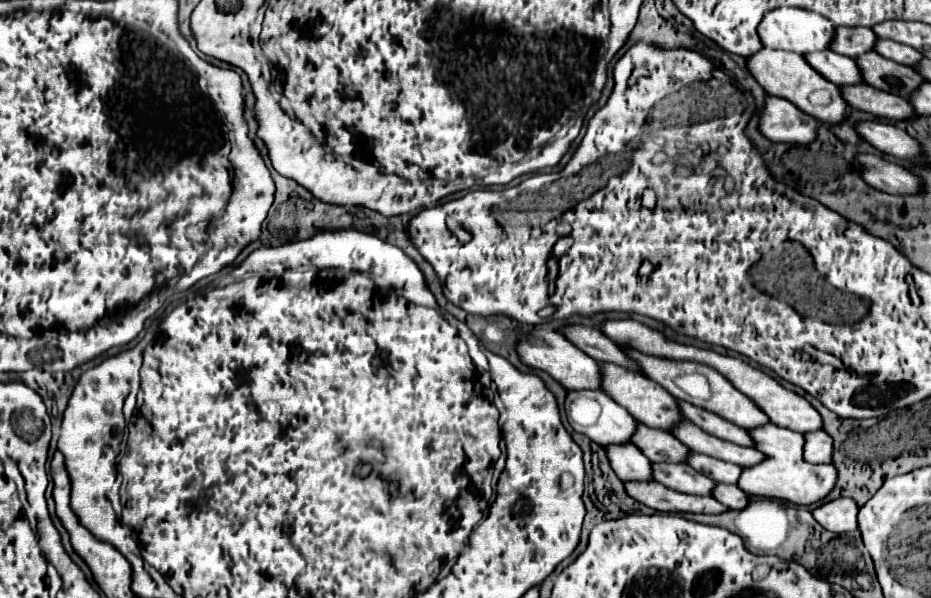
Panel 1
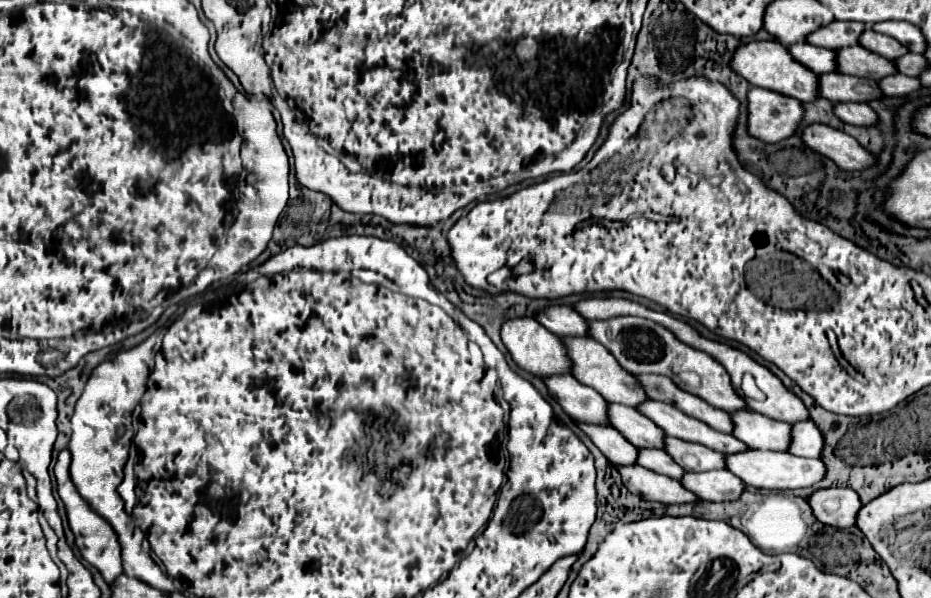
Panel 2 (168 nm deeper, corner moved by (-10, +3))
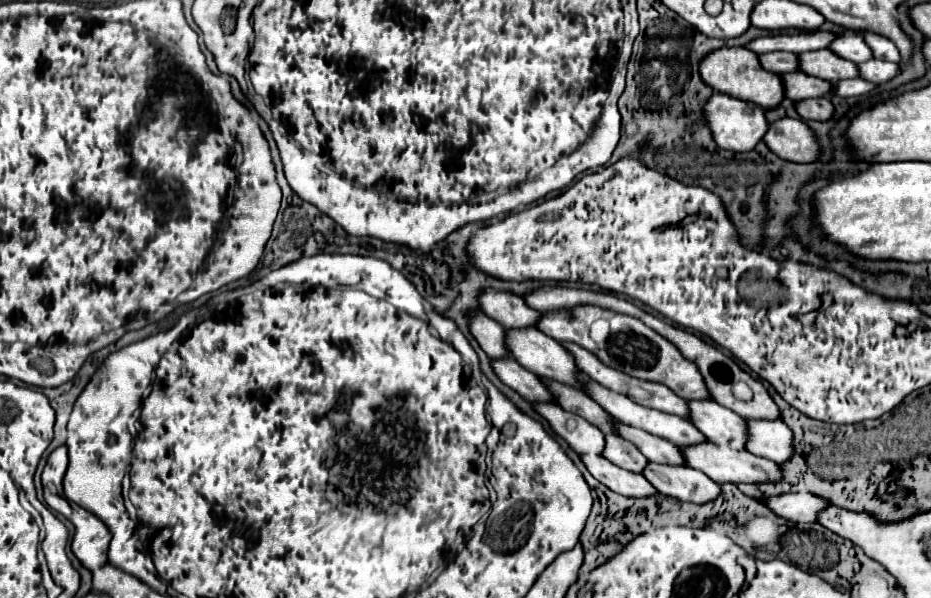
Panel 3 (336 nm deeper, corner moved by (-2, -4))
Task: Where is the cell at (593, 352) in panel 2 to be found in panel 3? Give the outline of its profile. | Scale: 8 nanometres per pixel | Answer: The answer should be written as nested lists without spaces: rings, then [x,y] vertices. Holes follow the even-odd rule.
[[[511,328],[511,330],[505,330],[505,346],[511,352],[511,356],[515,360],[519,360],[519,364],[523,364],[523,368],[527,368],[529,372],[535,372],[535,376],[559,380],[563,384],[569,384],[569,386],[581,390],[581,386],[577,382],[579,370],[575,368],[575,360],[571,360],[571,354],[557,340],[545,336],[537,328]]]

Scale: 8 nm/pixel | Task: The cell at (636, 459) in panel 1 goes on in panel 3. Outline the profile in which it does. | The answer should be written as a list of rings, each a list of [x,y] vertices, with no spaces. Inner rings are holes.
[[[535,402],[533,410],[543,416],[551,430],[557,432],[577,454],[601,454],[603,452],[603,432],[583,420],[581,416],[575,416],[557,404],[545,404],[545,402]]]

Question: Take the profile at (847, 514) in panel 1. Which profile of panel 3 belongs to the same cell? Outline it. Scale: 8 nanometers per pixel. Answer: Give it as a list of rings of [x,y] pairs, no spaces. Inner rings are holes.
[[[779,494],[765,498],[763,504],[769,510],[773,510],[777,516],[783,516],[785,520],[817,522],[819,510],[823,510],[829,502],[813,494]]]

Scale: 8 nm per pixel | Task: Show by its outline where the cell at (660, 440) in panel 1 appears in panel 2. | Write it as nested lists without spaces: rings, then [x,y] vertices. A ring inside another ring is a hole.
[[[613,403],[611,423],[637,449],[665,449],[665,431],[637,409]]]

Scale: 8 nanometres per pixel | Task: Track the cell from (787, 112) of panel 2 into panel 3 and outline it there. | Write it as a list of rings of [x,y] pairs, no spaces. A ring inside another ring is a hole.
[[[715,92],[707,104],[703,106],[703,116],[707,120],[707,126],[713,134],[713,140],[719,148],[723,150],[731,150],[731,152],[749,152],[757,146],[757,142],[761,142],[763,132],[767,132],[767,118],[765,118],[765,110],[757,104],[751,102],[743,102],[737,98],[731,98],[727,94],[719,94]]]

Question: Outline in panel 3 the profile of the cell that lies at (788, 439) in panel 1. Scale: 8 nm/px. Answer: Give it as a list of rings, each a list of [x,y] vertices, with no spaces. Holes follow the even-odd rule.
[[[691,400],[689,404],[689,420],[691,424],[711,442],[725,444],[733,450],[743,450],[745,440],[745,420],[715,404],[713,400]]]

